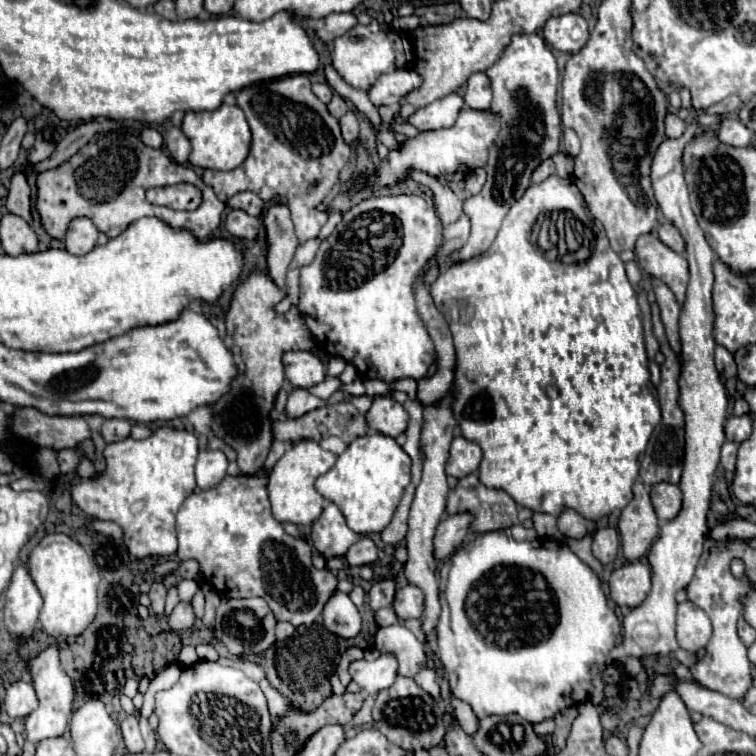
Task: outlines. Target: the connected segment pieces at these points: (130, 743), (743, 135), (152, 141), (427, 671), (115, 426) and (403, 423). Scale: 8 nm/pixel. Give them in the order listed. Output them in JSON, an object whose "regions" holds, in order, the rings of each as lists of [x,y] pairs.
{"regions":[[[[127,716],[123,722],[121,722],[121,732],[123,732],[123,738],[125,738],[125,746],[131,754],[139,754],[145,750],[145,744],[143,744],[143,738],[141,738],[141,732],[139,732],[139,724],[137,724],[137,718],[135,716]]],[[[721,118],[719,126],[717,126],[717,138],[723,144],[741,148],[753,142],[753,132],[749,128],[745,128],[737,118]]],[[[145,128],[145,130],[141,132],[141,142],[147,144],[147,146],[151,146],[151,148],[161,148],[163,138],[161,138],[161,134],[159,134],[157,130],[153,130],[153,128]]],[[[425,664],[425,668],[421,668],[421,672],[417,672],[415,676],[415,682],[427,690],[431,696],[439,696],[439,684],[437,684],[437,676],[435,672]]],[[[117,418],[105,420],[105,424],[101,426],[101,434],[103,434],[105,442],[115,442],[115,440],[127,438],[129,430],[131,430],[131,422],[129,420],[117,420]]],[[[379,396],[373,400],[373,406],[367,412],[369,428],[377,430],[379,434],[397,438],[407,428],[407,412],[401,404],[393,402],[391,396]]]]}

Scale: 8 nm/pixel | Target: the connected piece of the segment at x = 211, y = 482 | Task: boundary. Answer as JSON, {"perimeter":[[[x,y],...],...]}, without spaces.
{"perimeter":[[[221,450],[199,452],[195,476],[197,476],[197,486],[201,490],[209,490],[217,486],[225,478],[225,474],[227,474],[227,458]]]}

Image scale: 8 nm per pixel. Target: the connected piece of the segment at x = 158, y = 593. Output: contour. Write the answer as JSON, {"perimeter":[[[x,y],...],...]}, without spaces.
{"perimeter":[[[153,582],[151,584],[151,592],[149,592],[149,598],[151,598],[151,610],[155,614],[163,614],[163,608],[165,608],[165,586],[163,582]]]}

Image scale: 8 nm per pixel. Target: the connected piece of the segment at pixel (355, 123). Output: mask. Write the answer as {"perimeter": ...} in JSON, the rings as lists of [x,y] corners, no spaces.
{"perimeter":[[[349,110],[341,120],[339,120],[339,124],[341,124],[341,134],[343,134],[343,138],[345,138],[345,142],[355,142],[357,140],[357,136],[359,136],[359,118],[357,118],[357,114],[353,112],[353,110]]]}

